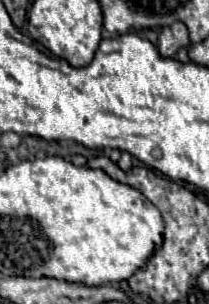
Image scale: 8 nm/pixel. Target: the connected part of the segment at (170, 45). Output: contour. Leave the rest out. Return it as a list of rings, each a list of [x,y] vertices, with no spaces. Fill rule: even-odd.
[[[175,22],[171,26],[165,26],[159,34],[159,42],[157,42],[157,50],[161,56],[165,58],[173,58],[177,54],[179,48],[189,46],[189,32],[185,28],[185,24]]]

